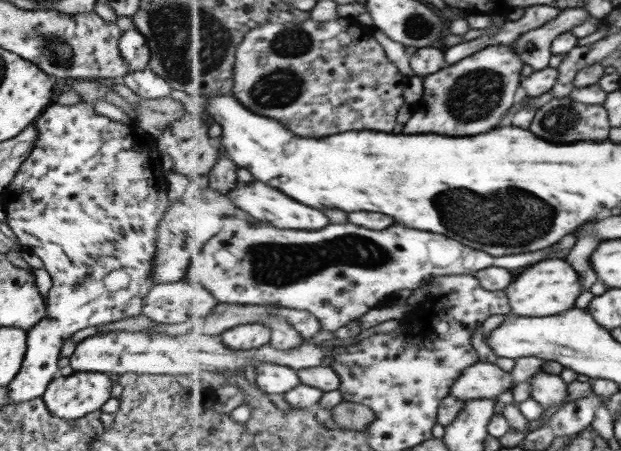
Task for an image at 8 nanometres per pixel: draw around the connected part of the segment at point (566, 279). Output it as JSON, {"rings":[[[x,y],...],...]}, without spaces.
{"rings":[[[549,259],[525,269],[505,291],[509,295],[512,313],[523,317],[547,317],[559,315],[584,303],[586,293],[581,293],[581,289],[579,273],[567,261]]]}

